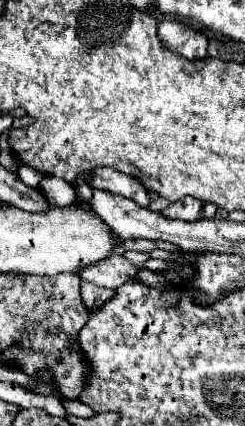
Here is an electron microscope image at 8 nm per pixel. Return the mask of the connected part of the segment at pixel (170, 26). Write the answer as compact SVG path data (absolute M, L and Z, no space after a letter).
M162 21L160 23L160 39L168 51L182 55L184 59L204 59L208 39L194 31L192 27L184 25L182 21Z

